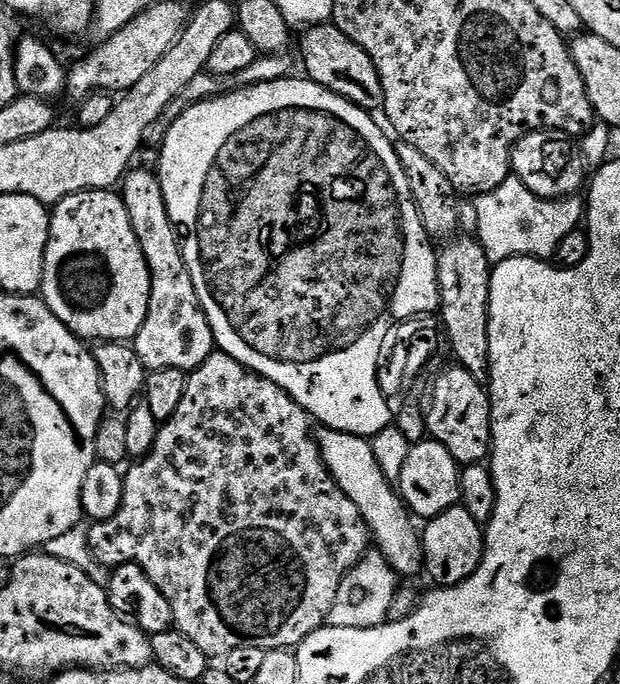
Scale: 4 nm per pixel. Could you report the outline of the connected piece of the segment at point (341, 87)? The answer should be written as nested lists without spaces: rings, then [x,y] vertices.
[[[316,24],[313,28],[303,29],[300,40],[300,56],[304,59],[304,68],[307,79],[313,80],[318,86],[354,102],[360,108],[380,110],[384,107],[384,91],[382,90],[382,78],[378,78],[378,70],[362,50],[342,30],[338,30],[335,24]]]

